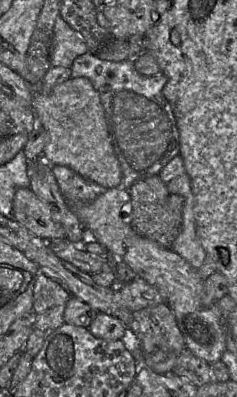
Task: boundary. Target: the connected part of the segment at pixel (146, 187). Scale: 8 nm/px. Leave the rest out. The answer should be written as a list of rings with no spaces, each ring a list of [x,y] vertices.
[[[159,175],[146,177],[135,182],[129,189],[130,224],[137,234],[155,241],[164,248],[171,249],[181,232],[184,200],[171,193]]]

